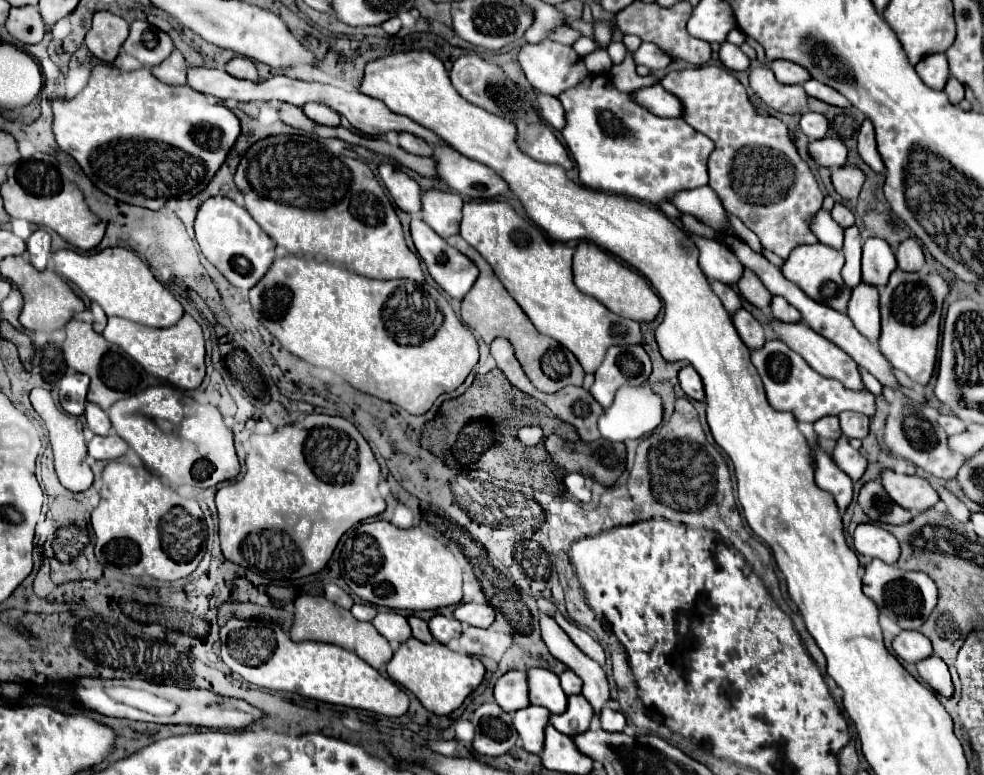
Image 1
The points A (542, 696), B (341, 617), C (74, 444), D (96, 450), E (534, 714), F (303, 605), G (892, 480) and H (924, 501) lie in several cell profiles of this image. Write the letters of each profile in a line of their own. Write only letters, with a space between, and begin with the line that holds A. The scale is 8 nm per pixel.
A
B F
C
D
E
G H

